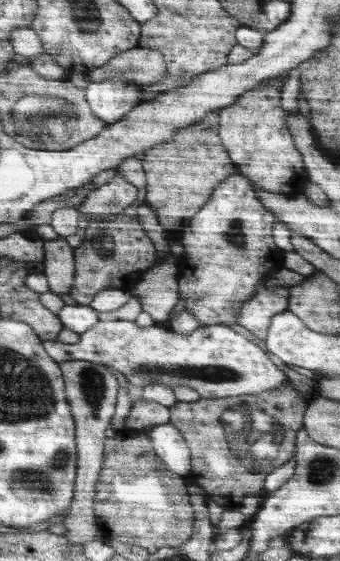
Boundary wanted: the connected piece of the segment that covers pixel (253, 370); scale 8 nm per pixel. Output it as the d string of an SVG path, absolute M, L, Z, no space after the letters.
M98 321L89 330L83 332L77 343L63 343L62 341L43 341L44 349L48 355L57 363L73 360L89 361L99 367L117 371L126 377L130 386L141 389L143 386L161 382L168 386L177 387L185 385L199 393L201 398L221 399L245 393L254 395L262 391L269 391L280 387L287 378L285 371L281 371L263 349L246 337L236 333L233 329L223 325L201 327L191 334L179 334L170 328L163 328L158 323L153 326L141 328L133 321Z

